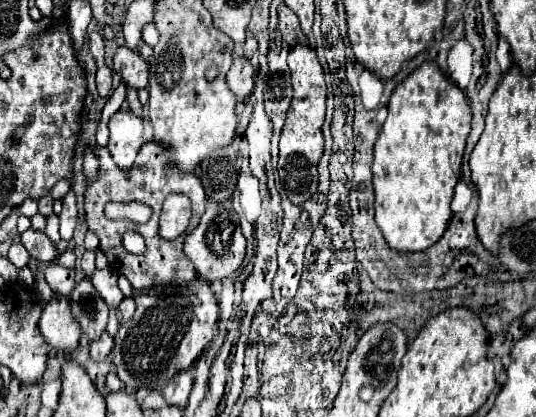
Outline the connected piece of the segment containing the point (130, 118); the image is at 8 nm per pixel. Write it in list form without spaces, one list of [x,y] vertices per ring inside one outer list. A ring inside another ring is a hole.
[[[120,109],[110,117],[108,151],[120,169],[132,167],[138,149],[144,145],[142,119],[130,109]]]

